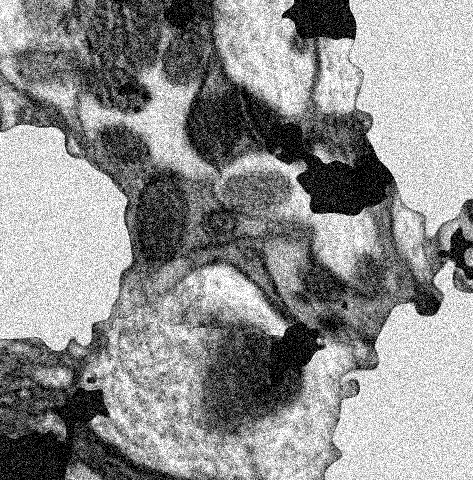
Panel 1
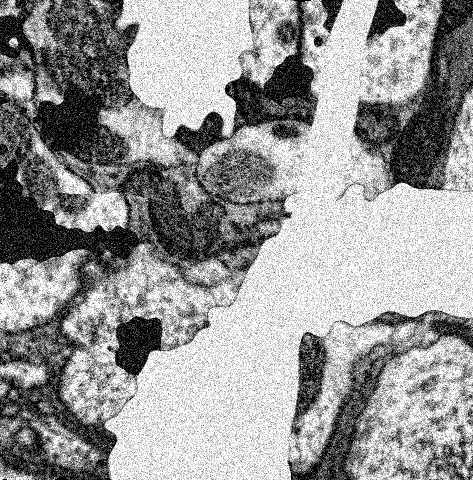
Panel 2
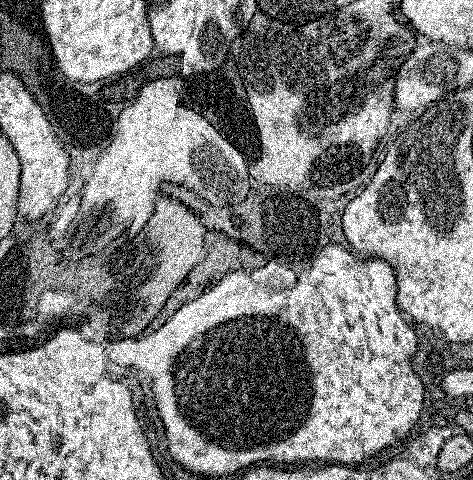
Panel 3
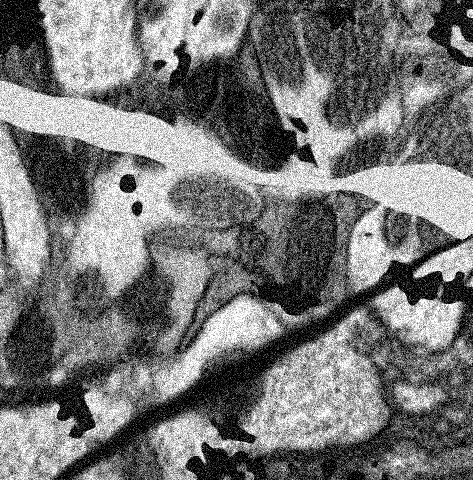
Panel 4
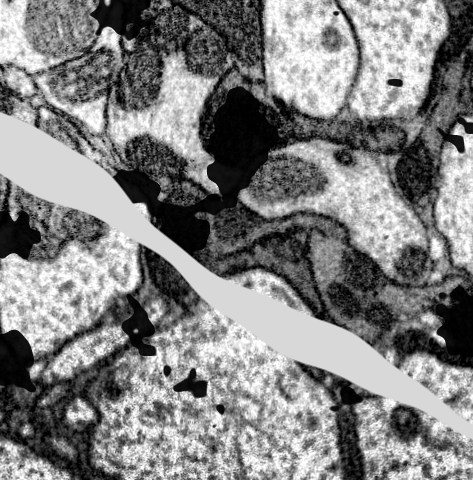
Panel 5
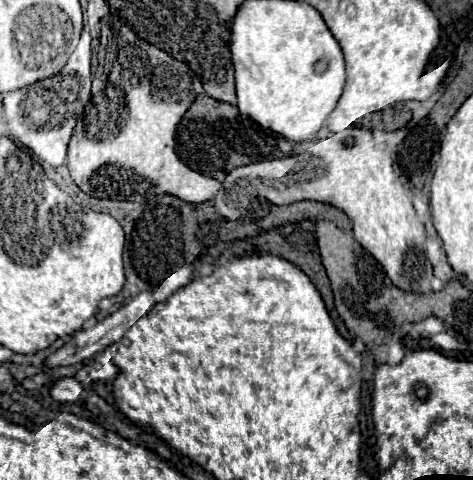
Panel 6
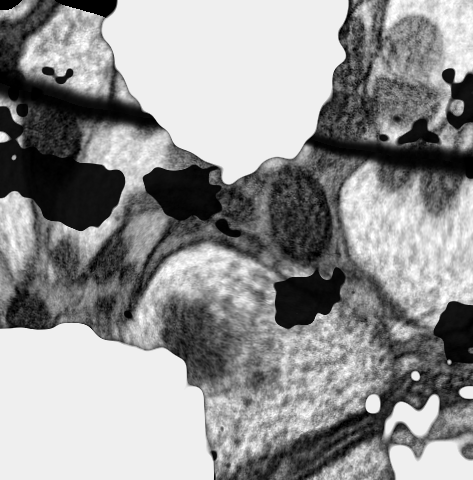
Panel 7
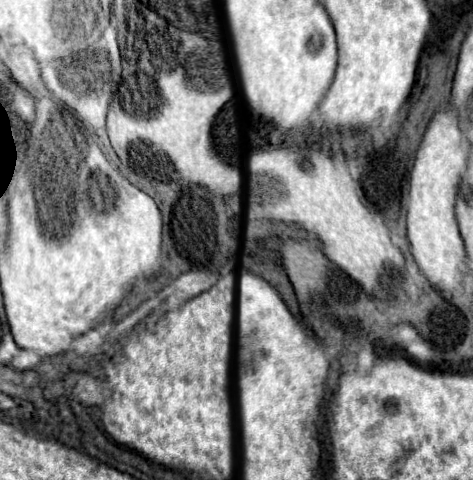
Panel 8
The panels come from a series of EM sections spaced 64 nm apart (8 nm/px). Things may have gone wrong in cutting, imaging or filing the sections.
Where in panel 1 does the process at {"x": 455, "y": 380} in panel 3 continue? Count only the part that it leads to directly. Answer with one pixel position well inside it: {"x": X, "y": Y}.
{"x": 53, "y": 377}

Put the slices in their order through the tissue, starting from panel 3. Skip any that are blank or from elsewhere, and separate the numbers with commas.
3, 2, 4, 1, 7, 8, 6, 5

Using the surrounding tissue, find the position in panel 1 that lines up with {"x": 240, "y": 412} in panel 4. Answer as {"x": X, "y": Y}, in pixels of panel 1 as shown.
{"x": 217, "y": 434}

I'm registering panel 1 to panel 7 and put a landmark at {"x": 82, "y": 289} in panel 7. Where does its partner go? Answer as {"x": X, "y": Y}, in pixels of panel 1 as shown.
{"x": 361, "y": 307}

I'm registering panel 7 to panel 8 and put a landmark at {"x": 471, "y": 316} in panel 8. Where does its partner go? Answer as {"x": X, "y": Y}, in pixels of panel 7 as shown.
{"x": 3, "y": 311}

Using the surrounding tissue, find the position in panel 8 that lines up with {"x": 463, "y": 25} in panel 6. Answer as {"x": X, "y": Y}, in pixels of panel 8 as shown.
{"x": 457, "y": 18}

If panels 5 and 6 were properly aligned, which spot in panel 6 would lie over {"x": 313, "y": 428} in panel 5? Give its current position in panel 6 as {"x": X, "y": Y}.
{"x": 338, "y": 398}

